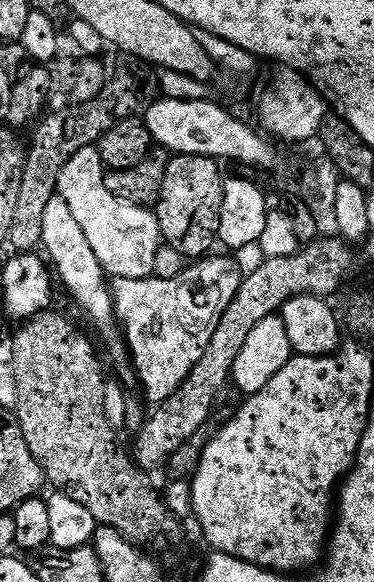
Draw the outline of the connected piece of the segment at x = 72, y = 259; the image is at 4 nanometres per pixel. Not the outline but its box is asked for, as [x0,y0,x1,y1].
[43,197,115,330]

